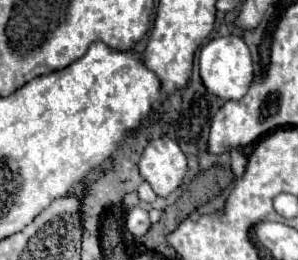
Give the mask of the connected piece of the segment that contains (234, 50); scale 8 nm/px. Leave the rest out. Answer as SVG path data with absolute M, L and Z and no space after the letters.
M239 35L217 37L209 41L199 53L199 73L205 89L225 101L239 101L253 81L253 61L245 41Z

